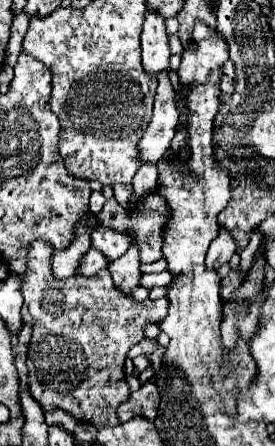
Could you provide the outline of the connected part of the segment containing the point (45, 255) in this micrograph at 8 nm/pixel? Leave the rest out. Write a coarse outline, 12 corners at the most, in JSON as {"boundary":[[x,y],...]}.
{"boundary":[[135,244],[91,278],[21,276],[31,396],[119,424],[127,352],[169,310],[131,298]]}

